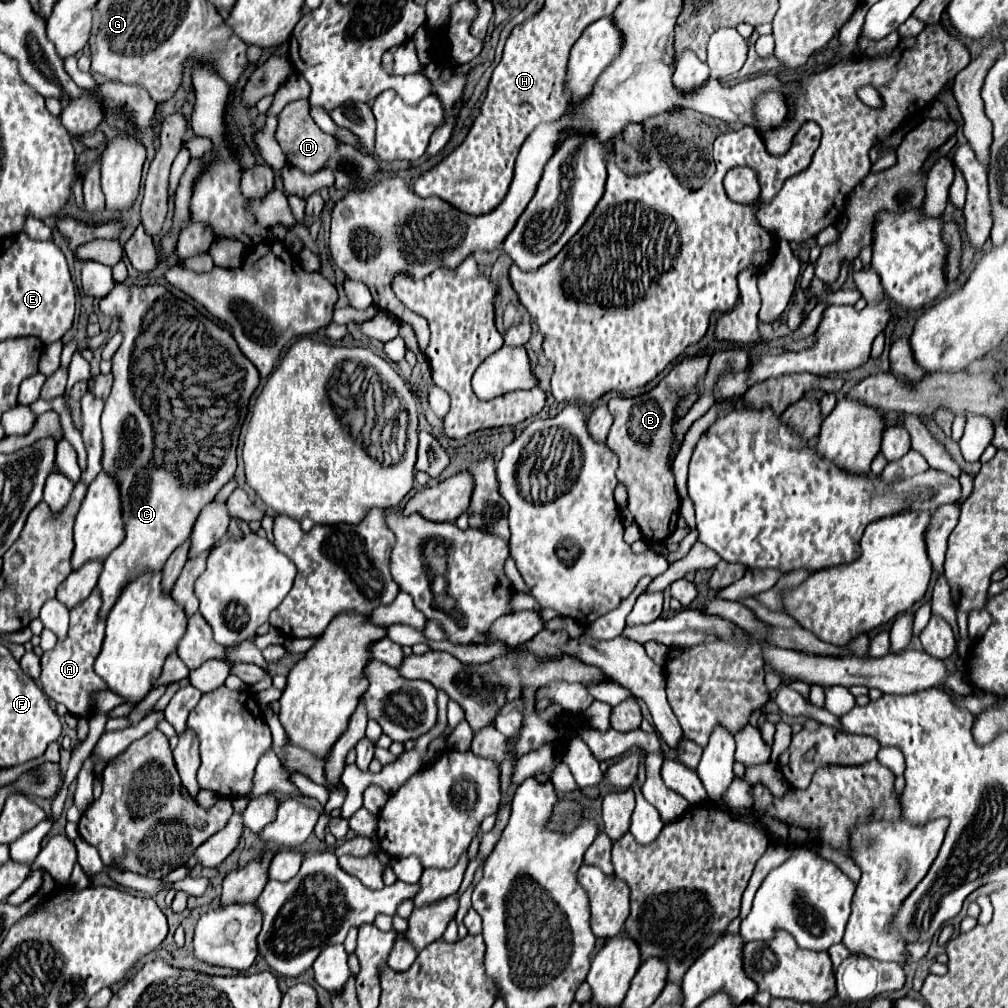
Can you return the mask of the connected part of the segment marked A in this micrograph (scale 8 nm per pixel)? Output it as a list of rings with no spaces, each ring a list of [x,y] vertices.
[[[95,588],[87,600],[77,604],[71,610],[71,622],[67,630],[67,638],[59,640],[51,652],[45,652],[41,658],[41,688],[55,702],[67,706],[67,710],[77,718],[87,718],[91,712],[91,698],[97,692],[107,690],[107,684],[95,674],[93,662],[101,652],[103,636],[105,636],[105,620],[99,618],[101,610],[101,592]]]

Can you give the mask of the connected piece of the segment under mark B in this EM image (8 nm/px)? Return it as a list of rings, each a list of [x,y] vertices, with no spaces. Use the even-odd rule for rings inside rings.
[[[693,356],[681,360],[673,370],[649,392],[635,398],[611,398],[609,412],[613,414],[613,426],[609,430],[607,446],[619,458],[617,482],[627,488],[627,510],[643,532],[647,544],[665,542],[675,530],[679,516],[679,496],[675,492],[673,470],[669,468],[669,450],[673,440],[673,408],[681,394],[691,392],[695,384],[705,376],[709,366],[707,356]]]

